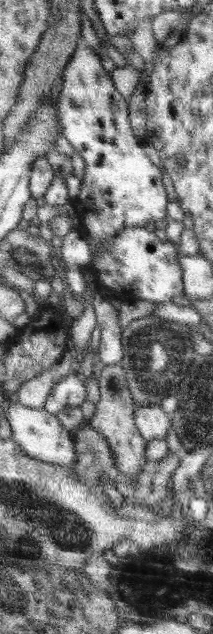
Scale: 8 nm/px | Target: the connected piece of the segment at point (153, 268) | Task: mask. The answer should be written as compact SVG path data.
M145 227L124 228L116 238L105 244L95 244L91 250L90 271L95 279L99 295L115 297L124 301L148 300L152 302L172 301L173 296L183 292L182 267L179 261L179 248L170 240L163 242Z

